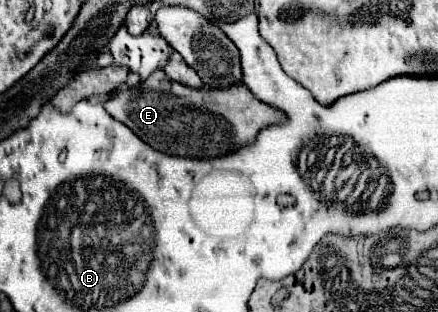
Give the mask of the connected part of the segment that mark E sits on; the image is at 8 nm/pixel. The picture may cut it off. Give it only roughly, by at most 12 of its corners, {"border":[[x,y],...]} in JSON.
{"border":[[162,70],[104,102],[154,150],[214,158],[282,112]]}

